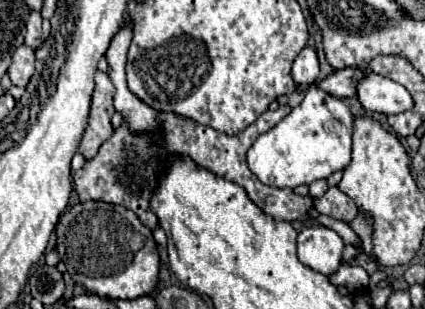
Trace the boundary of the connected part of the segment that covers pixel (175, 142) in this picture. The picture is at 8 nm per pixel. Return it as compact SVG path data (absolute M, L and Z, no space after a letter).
M278 107L276 111L266 111L262 113L256 123L252 123L250 127L246 127L244 131L236 133L236 135L228 135L228 133L218 133L212 127L200 125L188 117L176 115L176 113L162 113L164 119L164 133L162 135L132 135L126 127L126 123L122 123L114 135L100 147L98 155L90 161L86 161L86 165L80 171L74 171L74 187L76 193L80 197L82 203L86 201L104 201L104 203L114 203L114 205L122 205L130 211L134 211L138 215L138 219L148 227L154 229L158 225L158 219L154 213L150 213L148 207L148 199L150 195L156 191L158 185L158 171L162 167L162 161L166 159L166 155L170 153L180 153L180 155L190 155L200 167L210 169L212 173L232 181L232 183L240 183L248 197L268 215L272 215L274 219L284 219L284 221L294 221L294 219L306 219L308 209L312 207L312 199L310 197L300 197L296 195L292 189L278 189L278 187L268 187L264 183L260 183L260 179L248 169L246 165L246 151L248 147L256 141L256 137L264 131L270 131L284 115L290 113L290 107Z

